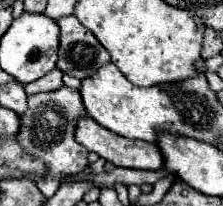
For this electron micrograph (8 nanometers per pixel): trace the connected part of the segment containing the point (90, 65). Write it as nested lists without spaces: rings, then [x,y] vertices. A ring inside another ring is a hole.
[[[76,16],[58,18],[62,28],[62,48],[58,52],[58,68],[78,80],[94,76],[98,68],[110,62],[110,54],[96,36],[82,26]]]

